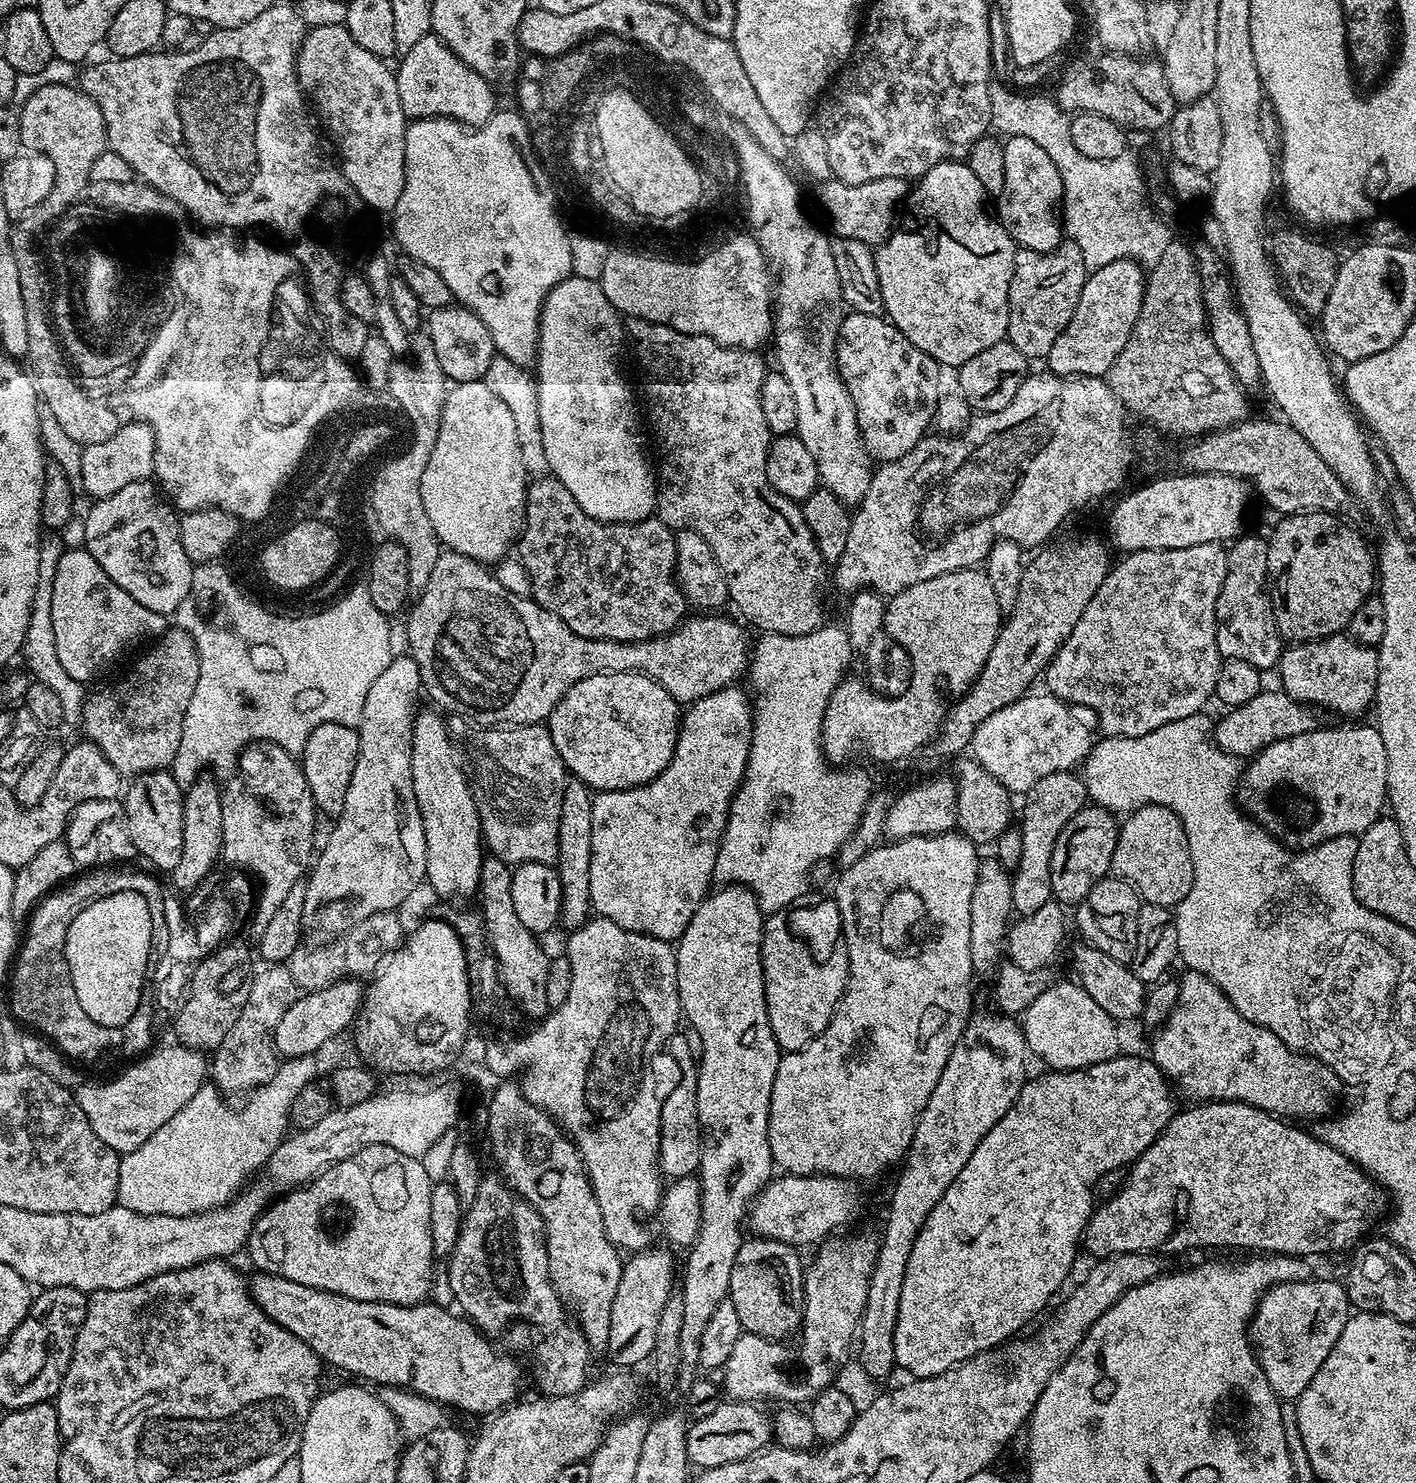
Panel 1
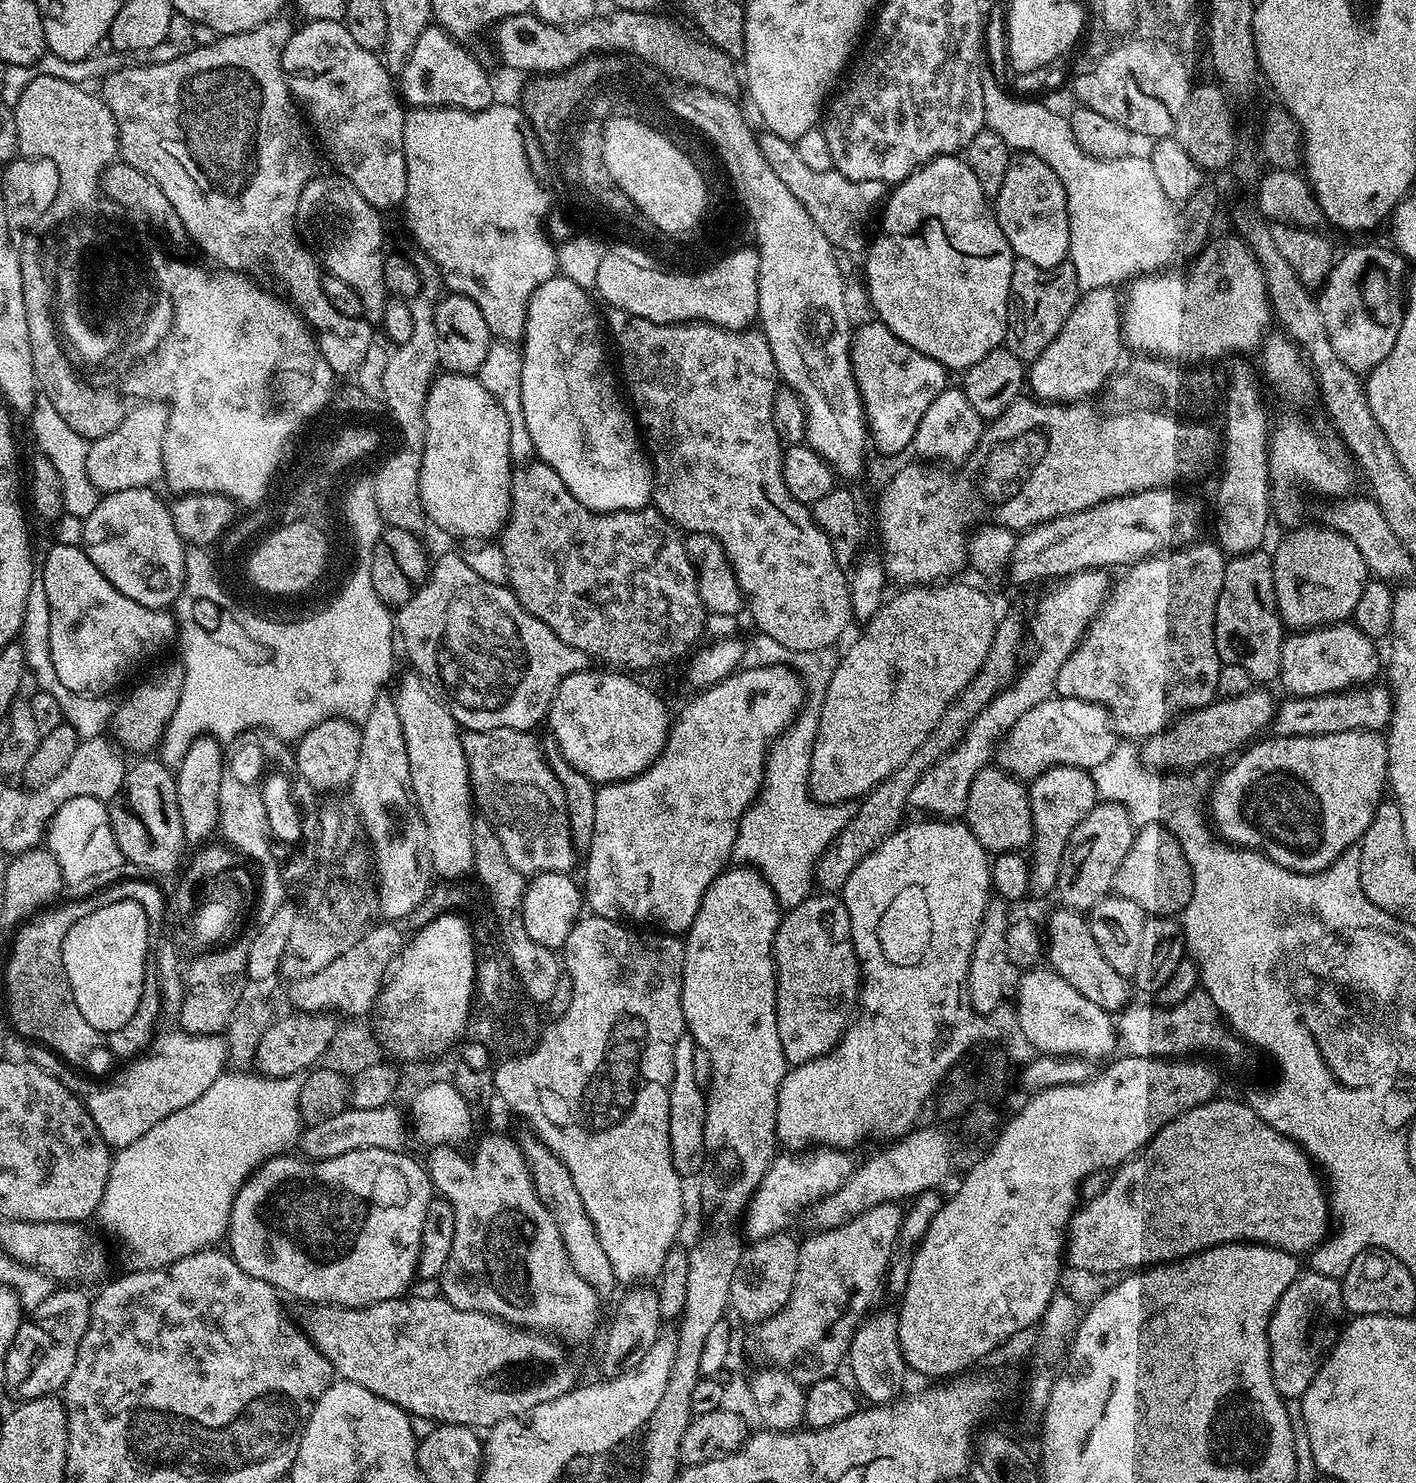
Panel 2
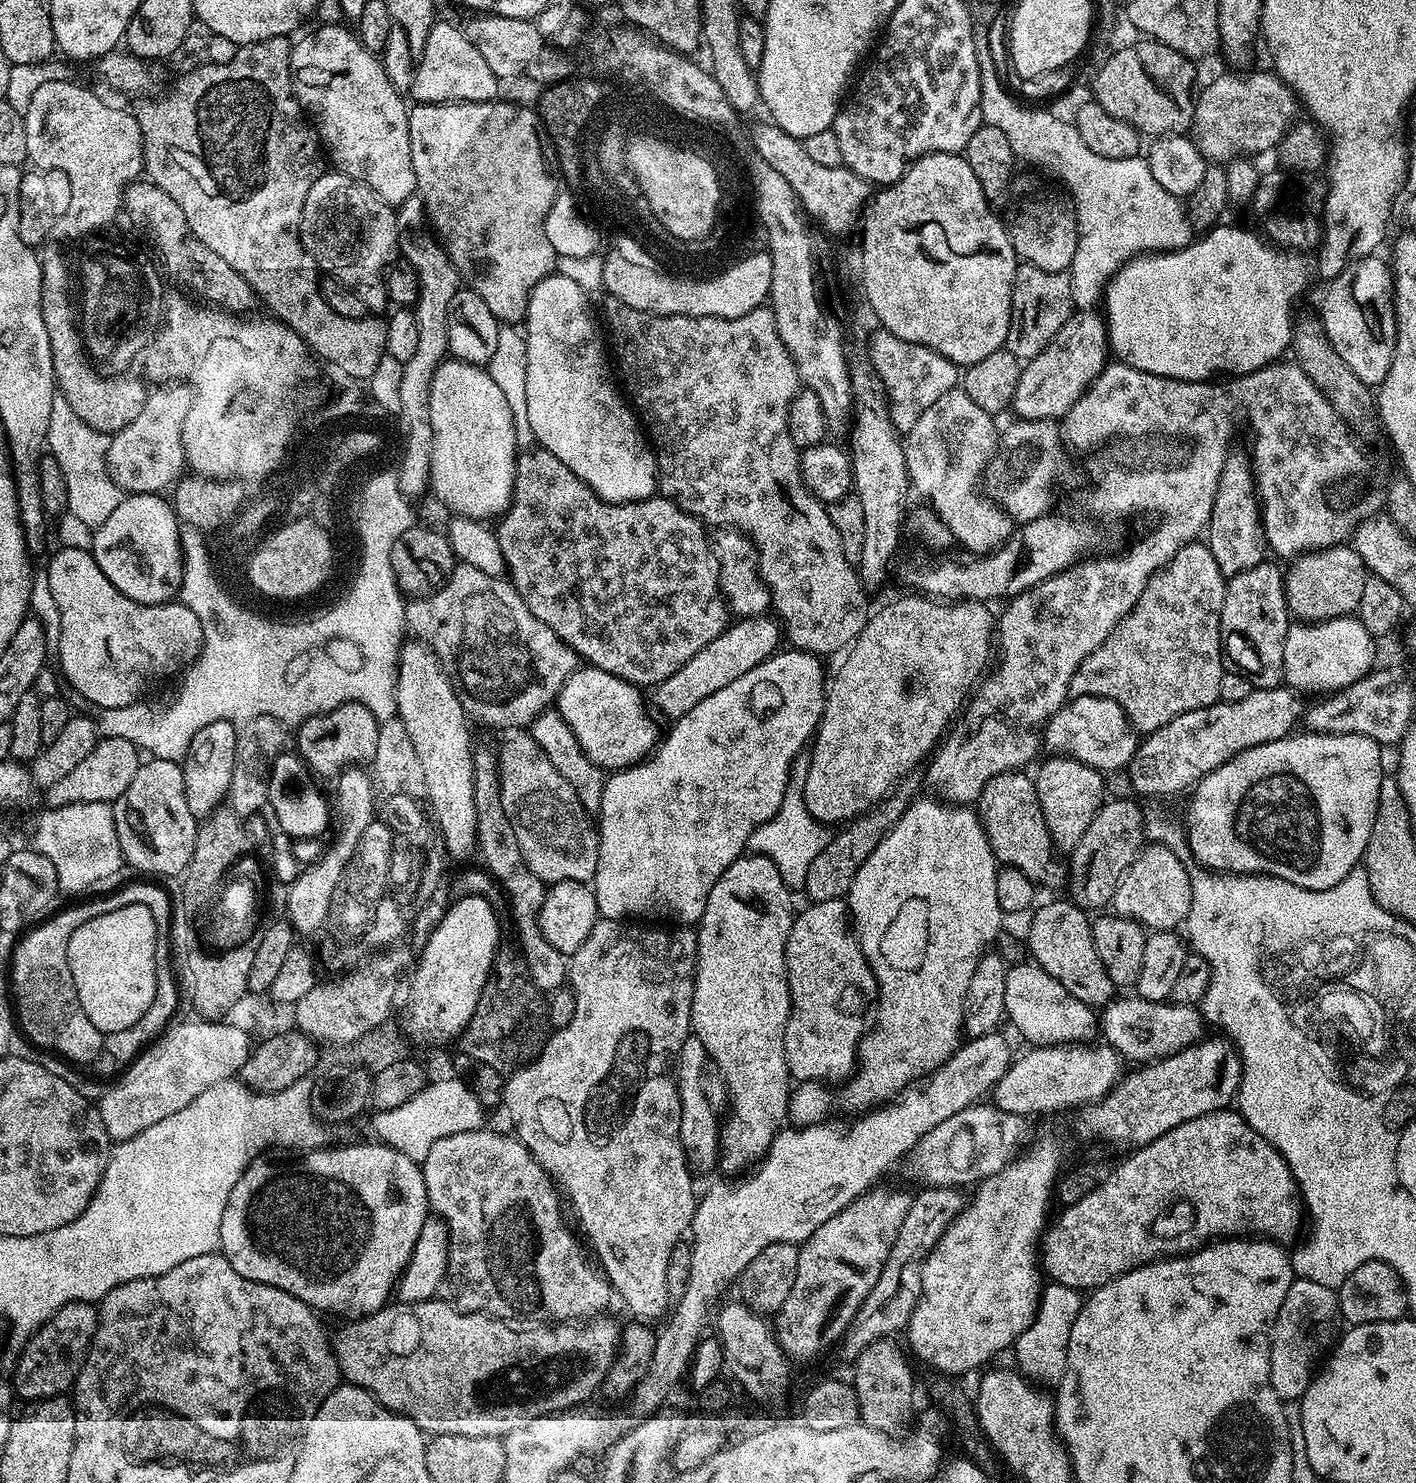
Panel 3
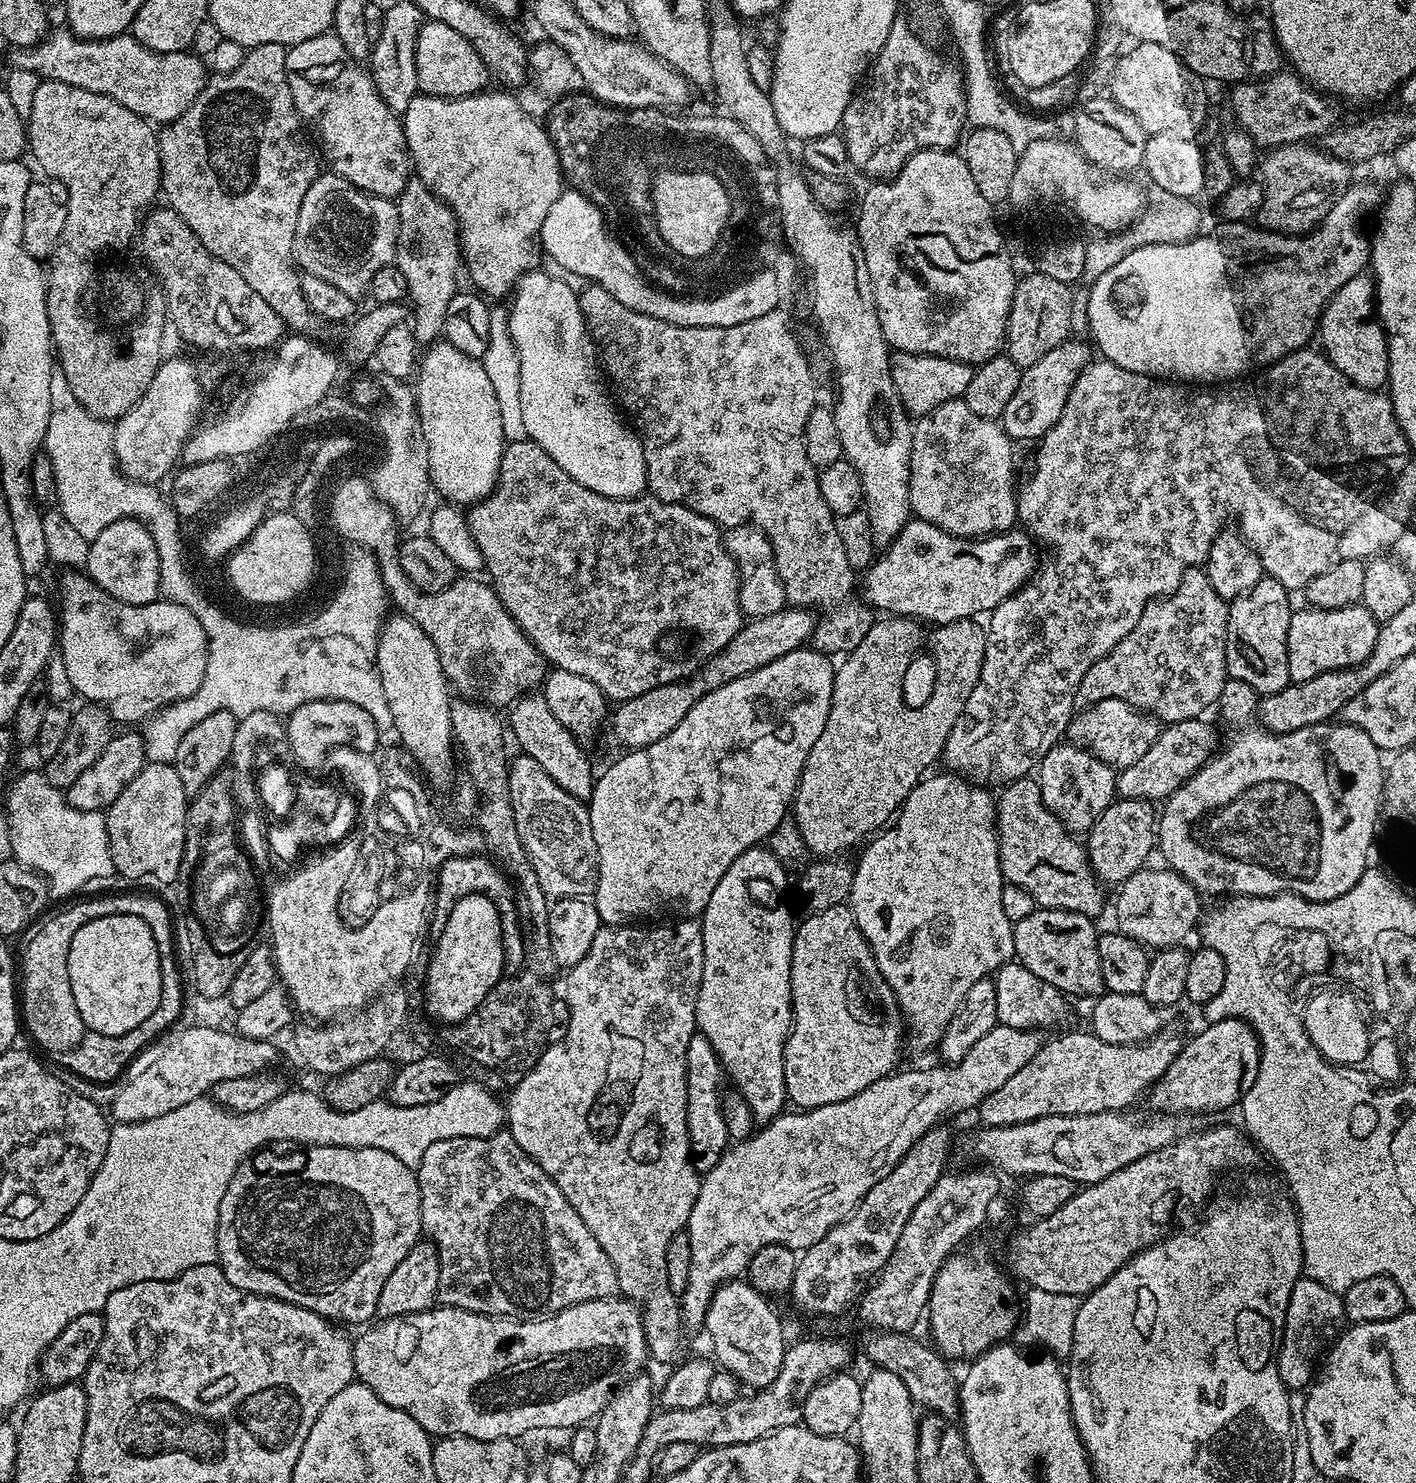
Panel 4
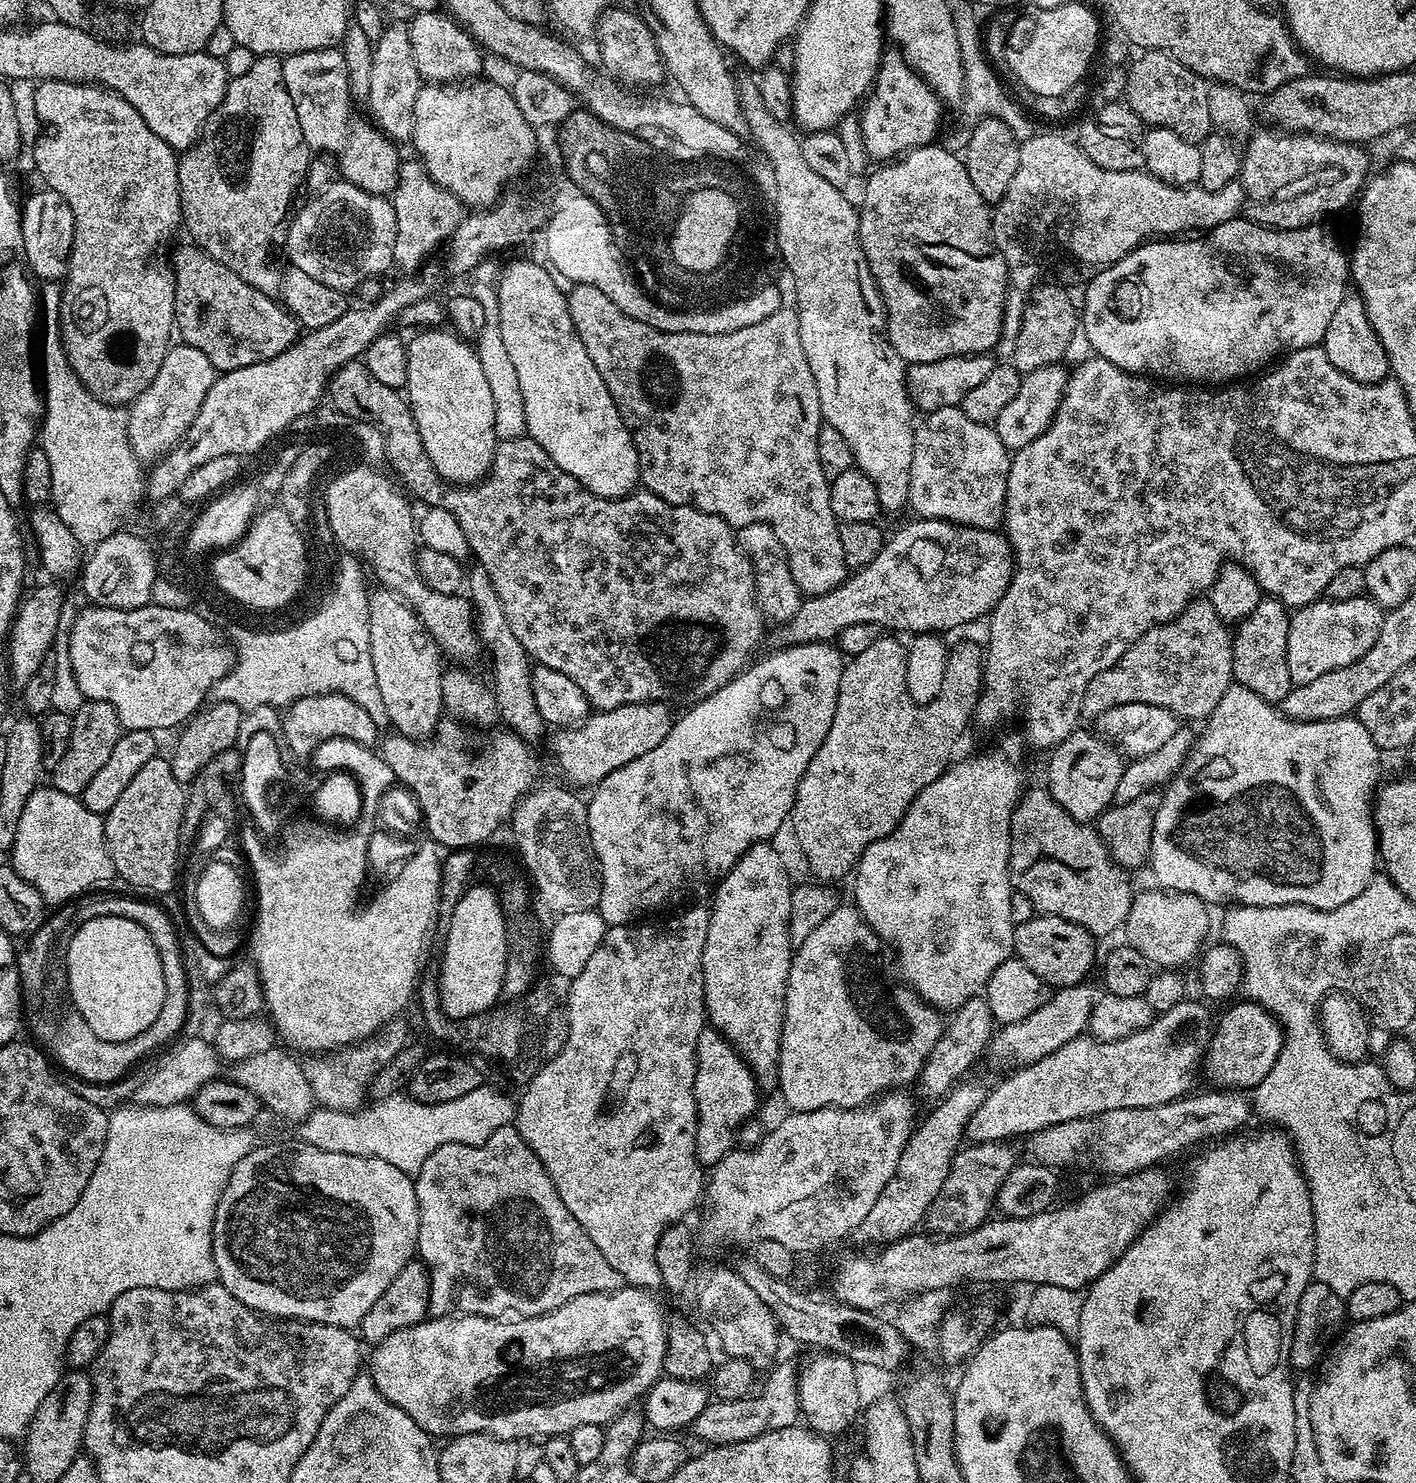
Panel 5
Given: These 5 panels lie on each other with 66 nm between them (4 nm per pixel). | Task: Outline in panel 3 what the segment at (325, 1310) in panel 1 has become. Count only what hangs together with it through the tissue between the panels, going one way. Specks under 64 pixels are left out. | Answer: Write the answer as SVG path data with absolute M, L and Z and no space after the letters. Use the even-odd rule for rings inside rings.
M433 1298L402 1304L389 1302L378 1311L368 1316L353 1319L337 1336L334 1336L336 1360L340 1364L341 1377L353 1388L363 1388L373 1396L379 1404L386 1406L391 1412L400 1412L406 1418L410 1418L425 1434L441 1436L442 1434L466 1434L467 1436L494 1436L503 1438L510 1432L516 1431L525 1422L539 1416L551 1416L558 1412L566 1412L575 1409L576 1404L588 1400L597 1391L601 1391L608 1372L617 1362L621 1349L621 1325L616 1325L608 1317L601 1314L591 1317L587 1322L533 1322L528 1318L505 1318L502 1316L490 1316L482 1312L462 1312L453 1308L443 1298Z

